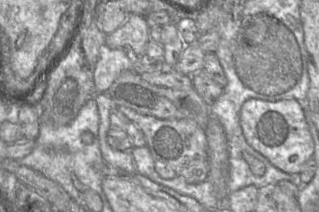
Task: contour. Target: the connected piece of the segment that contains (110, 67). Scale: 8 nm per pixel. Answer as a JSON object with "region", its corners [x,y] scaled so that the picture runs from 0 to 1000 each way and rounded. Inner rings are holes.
{"region":[[[326,208],[295,330],[304,434],[335,434],[386,335],[417,325],[423,292],[426,278],[411,278],[389,226],[354,231]]]}

